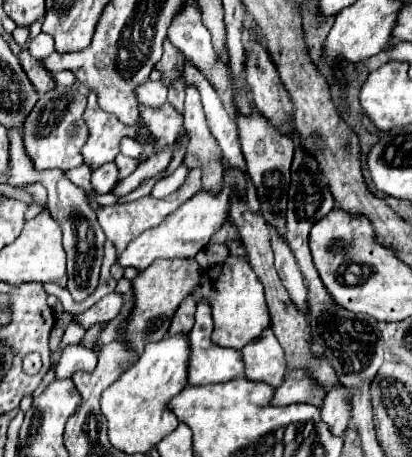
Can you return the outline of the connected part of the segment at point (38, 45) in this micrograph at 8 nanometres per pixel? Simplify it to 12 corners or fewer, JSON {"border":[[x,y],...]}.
{"border":[[40,33],[26,43],[32,57],[54,53],[54,39]]}

